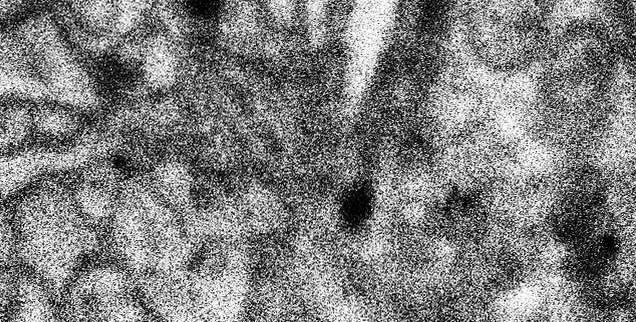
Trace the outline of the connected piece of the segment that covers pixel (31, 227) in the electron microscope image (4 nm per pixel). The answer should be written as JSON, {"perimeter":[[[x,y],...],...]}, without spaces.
{"perimeter":[[[37,189],[30,195],[30,199],[36,202],[36,211],[32,211],[28,203],[19,204],[21,215],[18,215],[19,226],[16,228],[18,259],[32,270],[29,272],[45,287],[68,287],[79,275],[81,278],[85,268],[95,260],[92,258],[95,257],[96,251],[92,248],[91,241],[84,236],[90,231],[90,227],[78,213],[71,198],[63,199],[62,196],[56,195],[53,199],[44,199],[42,192],[43,190]]]}

